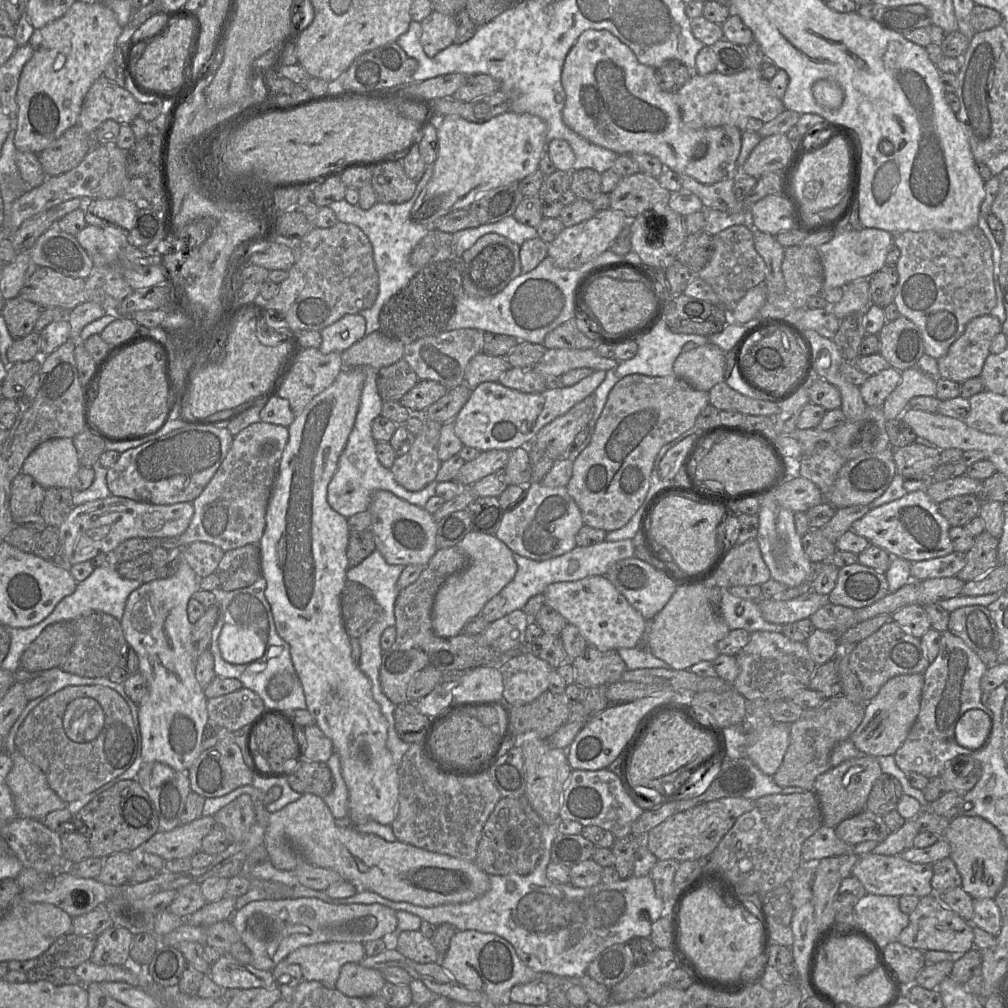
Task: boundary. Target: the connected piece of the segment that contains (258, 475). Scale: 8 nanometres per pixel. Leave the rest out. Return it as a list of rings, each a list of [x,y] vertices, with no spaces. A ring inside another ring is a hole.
[[[262,421],[249,425],[234,436],[217,472],[192,502],[194,514],[188,528],[181,535],[158,538],[158,548],[176,552],[199,541],[214,544],[226,552],[247,544],[259,544],[265,529],[269,498],[288,437],[287,427]]]

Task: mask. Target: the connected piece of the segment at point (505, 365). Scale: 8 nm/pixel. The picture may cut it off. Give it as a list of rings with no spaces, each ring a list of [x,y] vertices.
[[[480,352],[469,361],[465,369],[464,383],[475,388],[484,382],[498,382],[510,367],[506,356],[489,356]]]

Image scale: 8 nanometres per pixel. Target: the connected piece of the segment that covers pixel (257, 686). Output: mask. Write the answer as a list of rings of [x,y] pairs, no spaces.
[[[260,576],[249,587],[216,592],[219,617],[208,648],[214,657],[214,672],[218,677],[238,679],[243,687],[259,695],[265,708],[306,709],[306,699],[298,678],[295,678],[291,692],[280,700],[272,699],[268,692],[269,682],[276,674],[295,674],[295,671],[289,645],[276,631],[271,608],[264,594],[266,585],[266,580]]]

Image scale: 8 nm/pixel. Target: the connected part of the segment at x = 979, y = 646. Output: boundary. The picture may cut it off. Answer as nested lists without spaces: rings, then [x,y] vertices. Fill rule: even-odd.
[[[960,607],[949,613],[948,631],[961,638],[987,665],[998,663],[997,627],[987,607]]]

